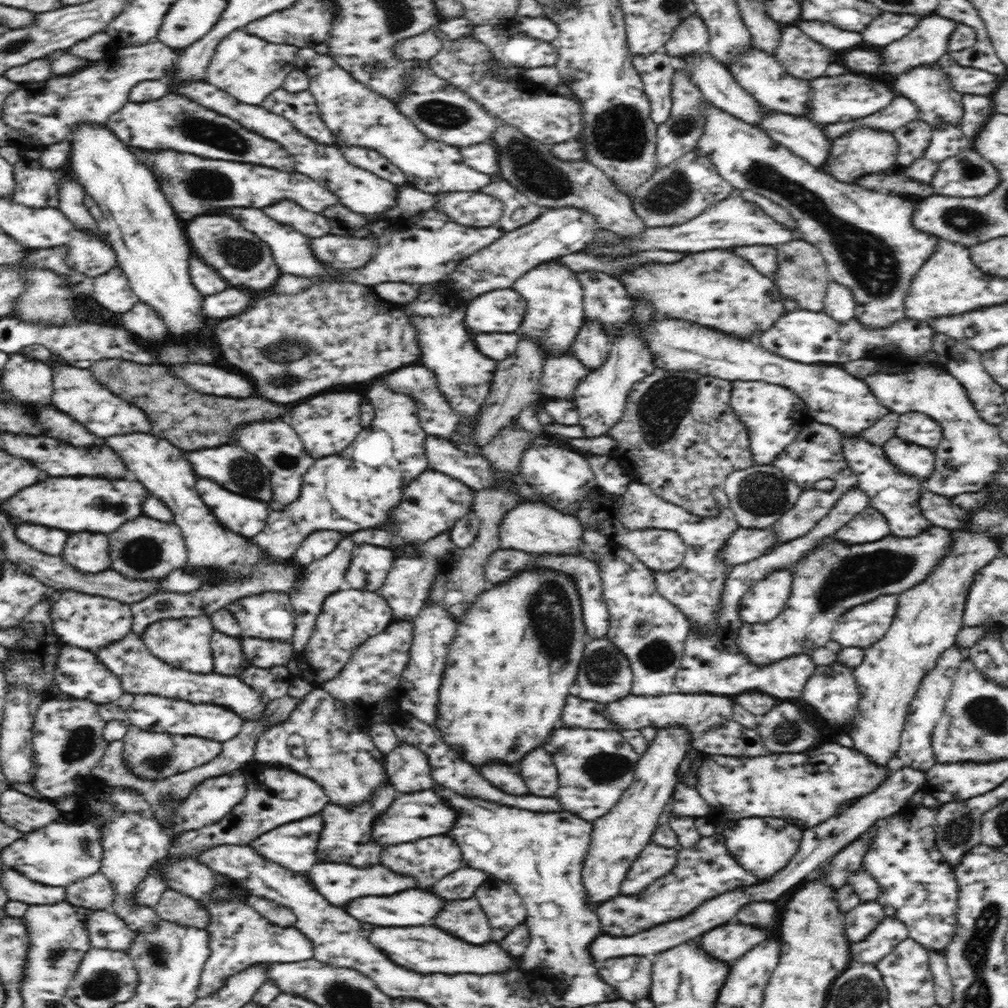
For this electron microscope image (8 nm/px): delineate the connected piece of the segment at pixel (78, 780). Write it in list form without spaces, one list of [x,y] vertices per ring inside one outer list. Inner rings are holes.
[[[47,697],[34,716],[32,727],[33,759],[36,774],[31,780],[42,798],[64,798],[76,794],[92,768],[106,754],[108,741],[102,736],[106,722],[98,714],[97,704],[88,699]]]

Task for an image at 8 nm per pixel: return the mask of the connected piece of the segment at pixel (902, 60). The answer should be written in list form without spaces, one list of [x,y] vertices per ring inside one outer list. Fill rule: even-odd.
[[[936,14],[928,15],[926,18],[922,18],[918,22],[918,26],[908,34],[904,36],[902,40],[896,40],[892,44],[888,44],[884,50],[882,50],[882,58],[884,58],[884,66],[882,66],[882,74],[888,74],[888,76],[898,76],[910,68],[916,68],[920,64],[932,65],[940,60],[941,56],[949,53],[948,40],[952,36],[952,32],[956,30],[958,23],[948,18],[943,18]]]

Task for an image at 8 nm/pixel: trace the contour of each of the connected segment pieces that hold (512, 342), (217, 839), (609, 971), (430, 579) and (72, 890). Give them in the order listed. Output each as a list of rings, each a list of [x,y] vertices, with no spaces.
[[[475,333],[473,339],[477,349],[492,361],[500,361],[516,352],[522,336],[516,333]]]
[[[254,760],[246,764],[242,771],[245,776],[245,795],[224,818],[202,828],[183,832],[178,838],[173,838],[169,856],[166,859],[194,858],[198,860],[200,852],[230,844],[232,846],[250,844],[258,839],[260,834],[280,826],[288,824],[292,820],[300,820],[312,814],[318,814],[330,800],[315,780],[301,775],[290,769],[278,767],[262,767],[262,764]]]
[[[623,956],[598,964],[600,979],[628,1002],[650,996],[652,964],[642,956]]]
[[[449,530],[434,536],[419,546],[416,556],[396,557],[392,570],[388,573],[384,586],[379,588],[382,595],[389,604],[393,620],[413,620],[426,604],[429,598],[429,590],[439,572],[440,562],[448,551],[456,548],[450,540]]]
[[[100,872],[70,884],[66,892],[66,902],[88,910],[110,910],[115,898],[112,881]]]

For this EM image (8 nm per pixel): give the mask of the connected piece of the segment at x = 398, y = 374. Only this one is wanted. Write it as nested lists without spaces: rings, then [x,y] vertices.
[[[406,366],[406,368],[400,368],[388,376],[388,384],[392,390],[414,396],[416,403],[418,403],[418,419],[421,428],[430,436],[449,439],[465,418],[461,418],[460,413],[452,409],[452,405],[438,390],[436,382],[436,374],[432,370],[428,370],[426,366]]]

